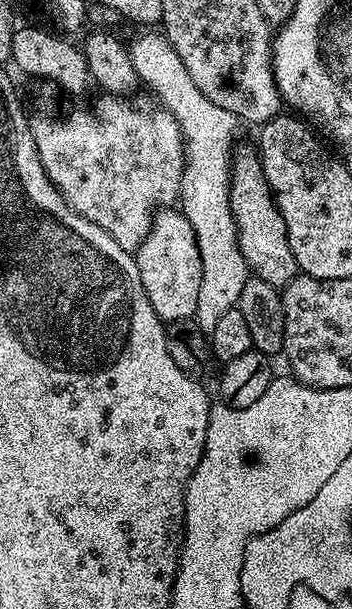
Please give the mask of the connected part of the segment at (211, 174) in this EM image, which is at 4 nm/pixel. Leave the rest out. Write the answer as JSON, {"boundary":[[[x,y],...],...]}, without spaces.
{"boundary":[[[158,31],[148,32],[151,32],[148,36],[139,36],[130,41],[129,46],[135,50],[133,70],[138,74],[142,87],[147,87],[159,99],[156,101],[173,114],[185,141],[185,167],[179,200],[183,217],[189,222],[189,226],[193,226],[193,234],[197,238],[197,250],[201,254],[203,267],[201,291],[197,293],[197,310],[193,319],[200,326],[210,326],[216,324],[230,308],[238,305],[241,290],[249,275],[247,263],[241,254],[237,226],[231,209],[231,157],[233,145],[236,143],[237,117],[229,110],[221,110],[221,106],[213,106],[213,102],[209,102],[209,98],[205,98],[205,94],[197,90],[193,78],[189,78],[185,70],[185,62],[181,62],[181,57],[177,55],[177,50],[173,50],[170,42]]]}

